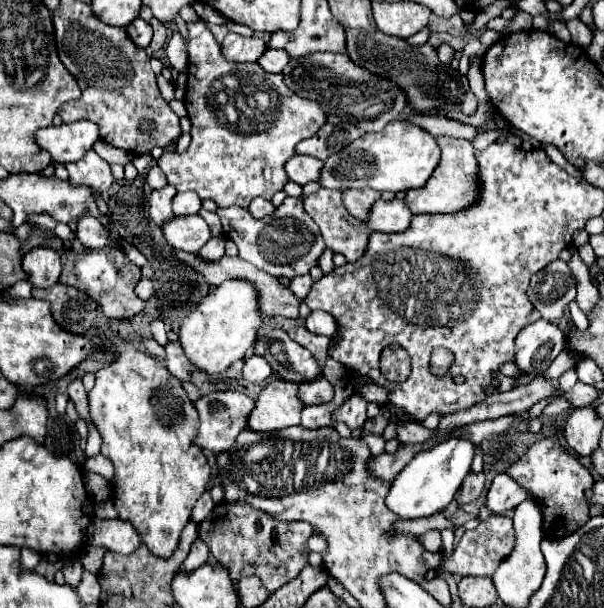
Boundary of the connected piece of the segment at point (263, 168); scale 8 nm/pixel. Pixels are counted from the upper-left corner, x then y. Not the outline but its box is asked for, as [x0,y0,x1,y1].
[158,21,326,207]

